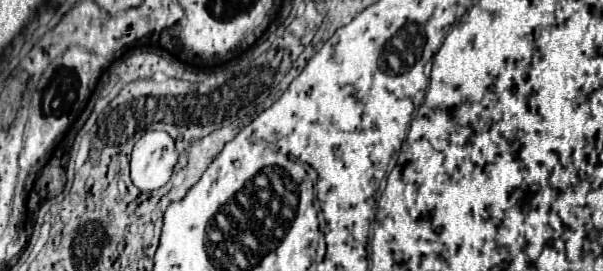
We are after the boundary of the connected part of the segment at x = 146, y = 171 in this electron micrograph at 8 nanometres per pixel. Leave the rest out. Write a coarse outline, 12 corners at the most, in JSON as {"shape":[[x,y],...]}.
{"shape":[[167,132],[133,146],[131,180],[143,192],[167,184],[177,152]]}

